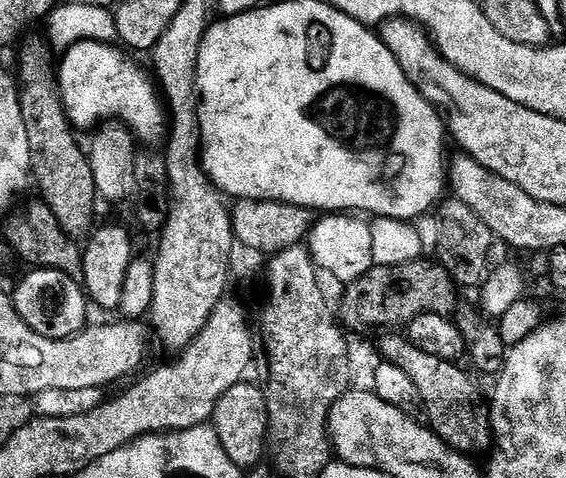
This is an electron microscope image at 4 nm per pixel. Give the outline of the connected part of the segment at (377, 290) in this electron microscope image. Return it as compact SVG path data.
M411 260L389 266L375 265L359 280L348 284L339 314L342 324L346 328L379 325L387 327L383 329L391 329L393 325L406 326L413 317L425 313L437 313L447 318L454 316L459 303L457 284L438 261L425 260Z

